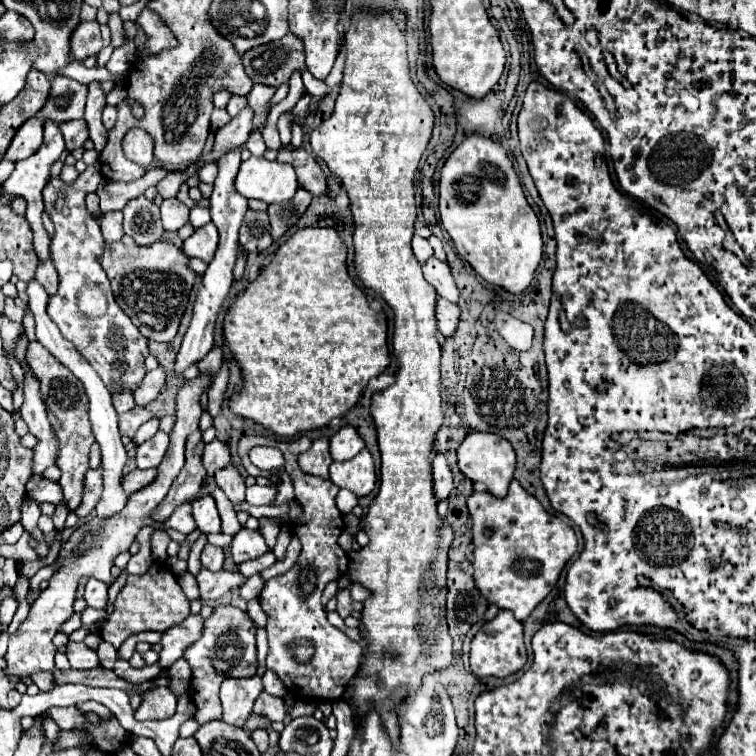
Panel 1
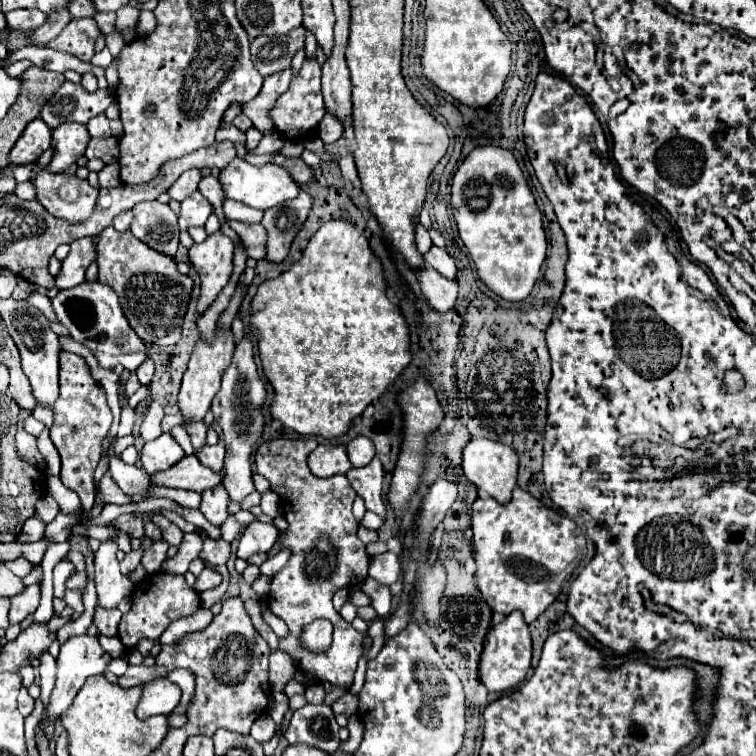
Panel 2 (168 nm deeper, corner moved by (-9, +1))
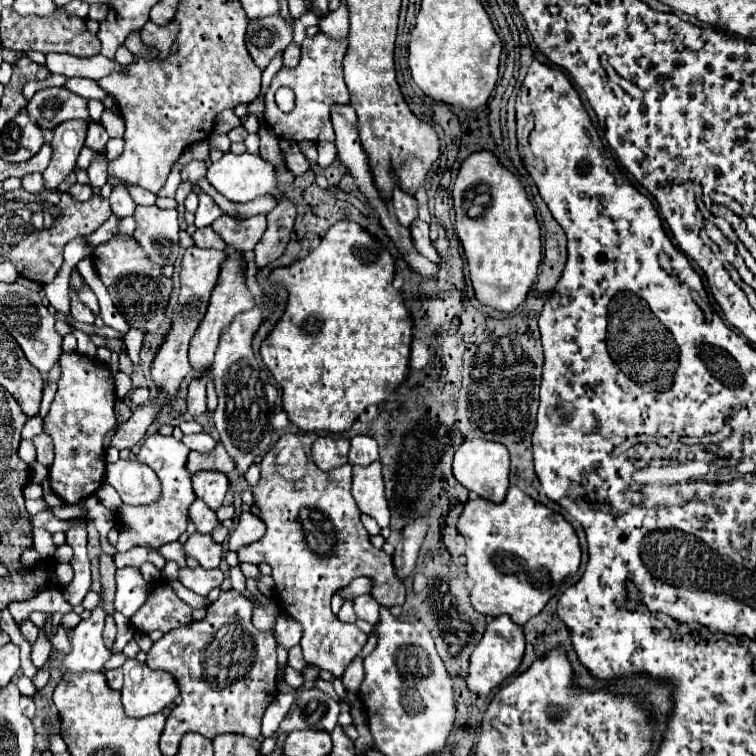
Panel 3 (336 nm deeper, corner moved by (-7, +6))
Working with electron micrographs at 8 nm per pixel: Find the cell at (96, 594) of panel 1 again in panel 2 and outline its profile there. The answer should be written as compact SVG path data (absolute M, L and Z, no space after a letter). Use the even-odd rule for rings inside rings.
M97 609L97 611L95 611L93 625L97 627L99 635L115 637L115 635L117 635L119 619L121 619L121 611L119 611L119 609L109 609L109 611L105 611L105 609Z

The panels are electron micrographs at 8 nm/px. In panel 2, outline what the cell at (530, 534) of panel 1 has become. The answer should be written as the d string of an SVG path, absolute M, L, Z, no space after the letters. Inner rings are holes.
M519 487L507 505L493 501L493 497L479 497L471 509L471 529L477 587L485 603L501 615L517 609L527 623L533 623L557 599L571 567L577 567L573 563L579 563L587 553L585 537L571 519L547 509Z

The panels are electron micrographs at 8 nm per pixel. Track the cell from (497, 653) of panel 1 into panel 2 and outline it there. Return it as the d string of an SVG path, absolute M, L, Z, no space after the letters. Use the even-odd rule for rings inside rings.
M513 611L499 625L493 625L489 629L489 637L485 639L485 649L479 661L479 679L489 691L507 691L525 679L529 667L531 667L531 635L521 613Z

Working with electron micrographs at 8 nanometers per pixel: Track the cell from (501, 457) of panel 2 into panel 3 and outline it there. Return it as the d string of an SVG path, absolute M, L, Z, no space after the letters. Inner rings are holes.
M481 438L465 440L455 452L453 474L471 494L477 494L493 502L501 502L509 488L509 452L499 442L487 442Z

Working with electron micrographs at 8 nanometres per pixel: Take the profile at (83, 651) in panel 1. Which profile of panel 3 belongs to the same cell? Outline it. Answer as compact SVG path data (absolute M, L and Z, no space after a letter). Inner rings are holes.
M125 660L123 674L125 684L121 694L127 716L143 718L161 712L179 696L179 684L175 678L167 672L151 670L139 660Z

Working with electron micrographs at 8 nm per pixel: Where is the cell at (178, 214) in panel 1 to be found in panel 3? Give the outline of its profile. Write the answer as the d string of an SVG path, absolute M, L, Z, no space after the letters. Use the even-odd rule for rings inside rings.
M199 186L193 188L193 194L197 194L199 198L199 208L195 212L195 226L197 228L203 228L203 226L209 226L215 218L219 218L223 212L219 210L219 206L211 200L209 194L205 194Z

